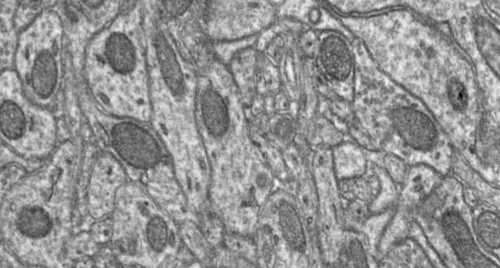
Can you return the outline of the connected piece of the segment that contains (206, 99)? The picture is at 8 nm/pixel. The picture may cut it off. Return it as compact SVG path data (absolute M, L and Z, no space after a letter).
M217 59L198 75L195 117L211 166L209 202L222 220L226 233L253 237L257 230L260 211L274 189L273 181L276 180L276 177L266 163L260 149L250 137L249 110L241 101L238 87L228 65Z

